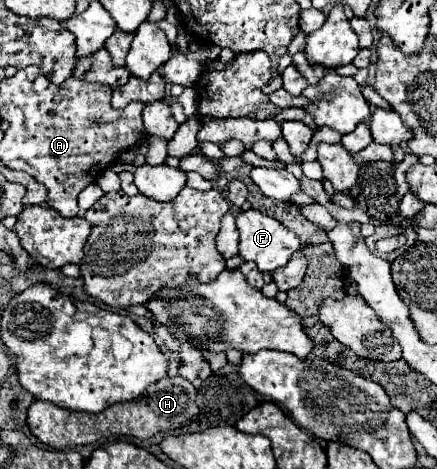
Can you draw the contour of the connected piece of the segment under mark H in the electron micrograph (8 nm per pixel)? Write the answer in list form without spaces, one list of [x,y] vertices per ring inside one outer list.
[[[165,377],[155,381],[147,387],[147,391],[131,401],[131,403],[117,403],[107,407],[107,411],[99,411],[99,415],[87,415],[83,411],[67,411],[55,407],[47,401],[35,401],[31,405],[27,425],[31,433],[45,445],[53,449],[69,449],[77,445],[89,445],[103,437],[135,437],[135,439],[149,439],[155,433],[175,431],[179,427],[189,425],[199,413],[195,403],[195,387],[183,377]]]

